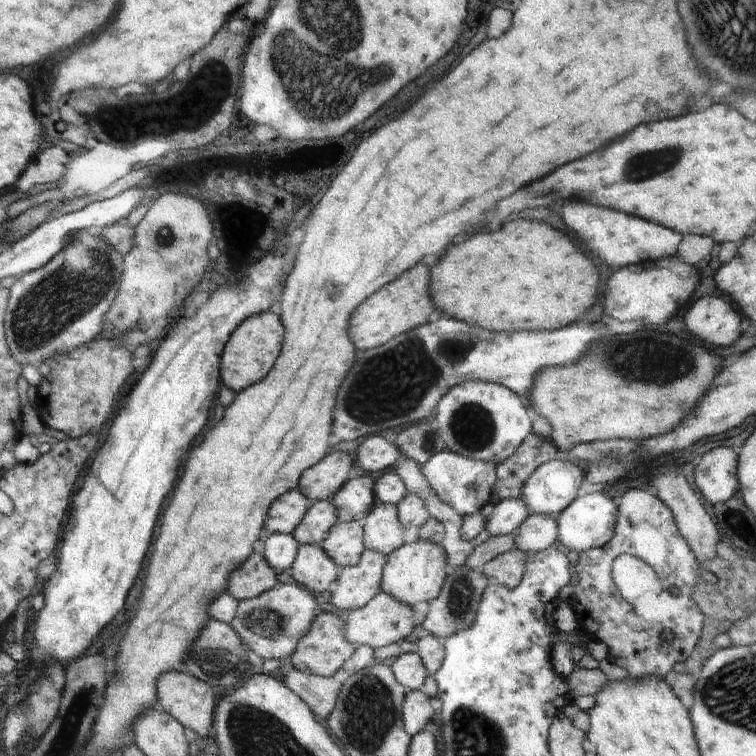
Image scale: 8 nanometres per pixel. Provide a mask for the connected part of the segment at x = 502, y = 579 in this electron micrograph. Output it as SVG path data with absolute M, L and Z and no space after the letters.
M512 549L495 556L480 566L480 573L489 581L495 581L506 588L516 588L526 570L526 552Z

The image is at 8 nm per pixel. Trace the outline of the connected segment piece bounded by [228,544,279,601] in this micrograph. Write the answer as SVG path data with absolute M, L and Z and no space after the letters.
M256 544L248 560L244 562L244 568L234 572L234 576L230 578L228 591L237 601L256 598L279 582L279 573L266 562L260 545Z

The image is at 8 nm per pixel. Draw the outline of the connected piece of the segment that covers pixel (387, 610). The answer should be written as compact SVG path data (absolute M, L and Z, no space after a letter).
M381 590L378 594L360 610L349 611L345 617L346 624L346 640L355 647L370 646L370 648L380 648L394 642L399 643L402 638L406 638L414 626L414 610L404 604L394 600L392 596L384 594Z

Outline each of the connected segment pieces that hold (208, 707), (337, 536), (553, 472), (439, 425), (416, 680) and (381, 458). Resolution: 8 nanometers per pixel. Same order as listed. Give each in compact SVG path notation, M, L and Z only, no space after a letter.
M188 673L168 674L168 676L162 674L162 682L160 682L160 686L156 686L156 688L158 688L158 692L160 692L160 694L158 694L160 700L157 700L157 703L160 702L160 704L158 704L157 707L172 716L172 718L175 718L184 728L192 728L198 736L209 736L213 734L214 708L216 708L218 700L217 690Z
M359 521L336 523L328 536L319 544L326 556L343 567L353 567L360 562L364 548L362 523Z
M554 458L528 477L521 497L529 513L558 515L576 498L582 480L584 473L580 465Z
M464 382L450 388L434 410L435 427L446 449L466 458L500 464L512 456L518 446L532 434L532 419L528 409L515 392L491 382Z
M417 652L403 653L396 657L391 668L395 679L409 691L419 690L428 676L425 664Z
M380 433L368 435L358 446L358 466L366 472L380 472L390 468L400 458L400 450L394 441Z

